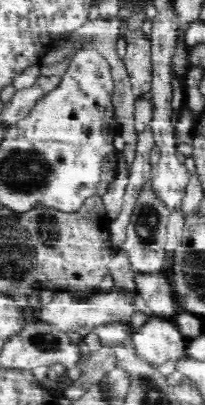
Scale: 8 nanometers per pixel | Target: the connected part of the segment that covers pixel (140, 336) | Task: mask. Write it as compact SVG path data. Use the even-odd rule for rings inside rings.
M151 314L147 322L137 328L131 336L130 345L142 358L148 360L152 365L158 366L168 360L176 360L184 356L186 338L180 334L177 326L170 320Z

